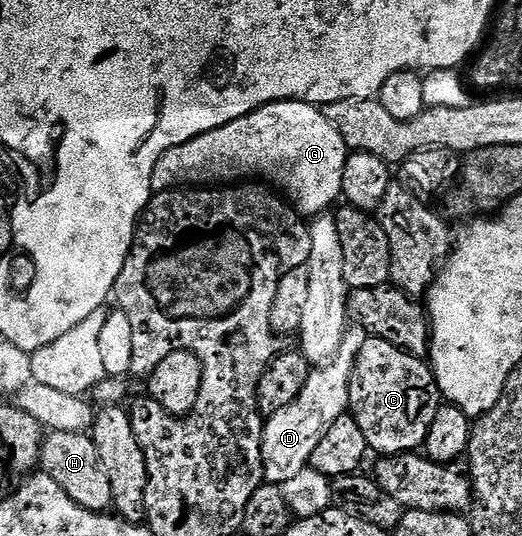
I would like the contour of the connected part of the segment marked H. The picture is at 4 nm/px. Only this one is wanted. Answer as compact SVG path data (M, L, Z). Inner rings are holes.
M50 431L41 441L39 468L48 474L75 503L92 508L95 512L108 513L113 508L111 478L99 458L92 435L83 432Z

